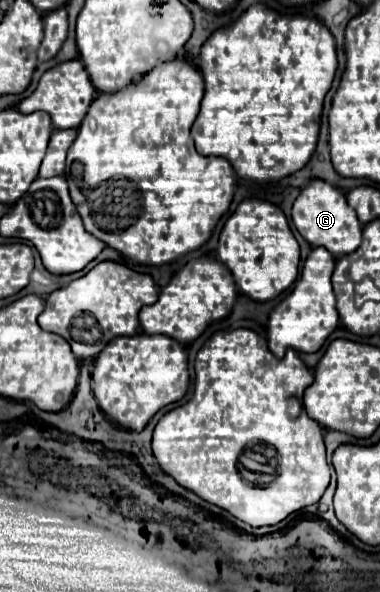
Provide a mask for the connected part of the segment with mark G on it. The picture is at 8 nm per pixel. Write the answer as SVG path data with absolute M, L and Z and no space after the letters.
M311 180L309 186L301 190L301 194L293 204L291 220L299 230L299 234L311 246L323 246L333 256L351 254L361 244L361 222L357 220L357 214L353 212L353 208L349 208L345 194L325 180Z

